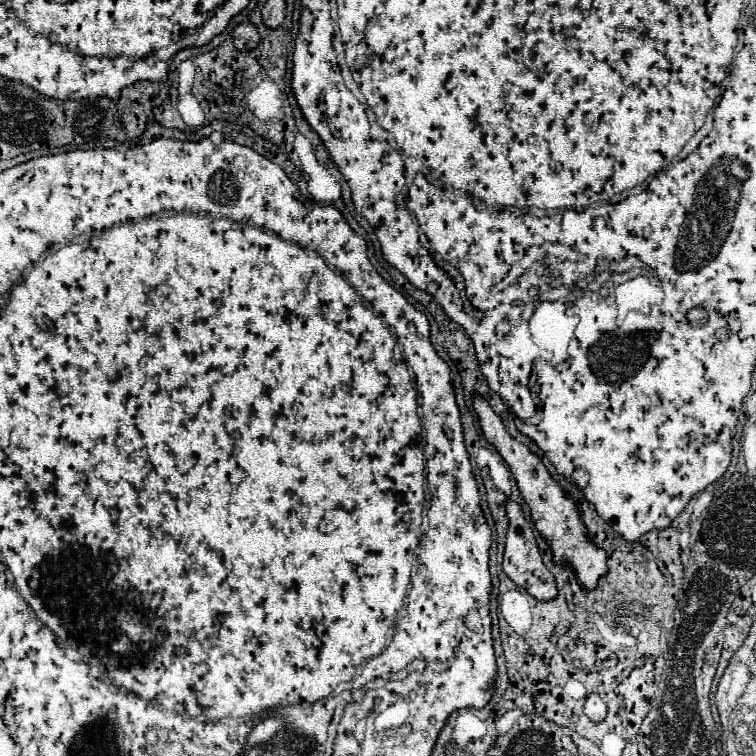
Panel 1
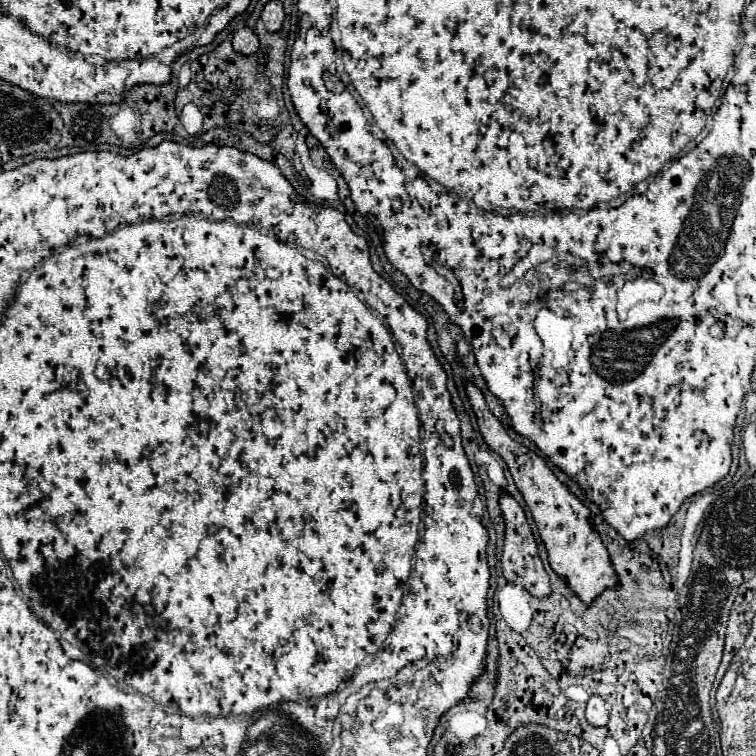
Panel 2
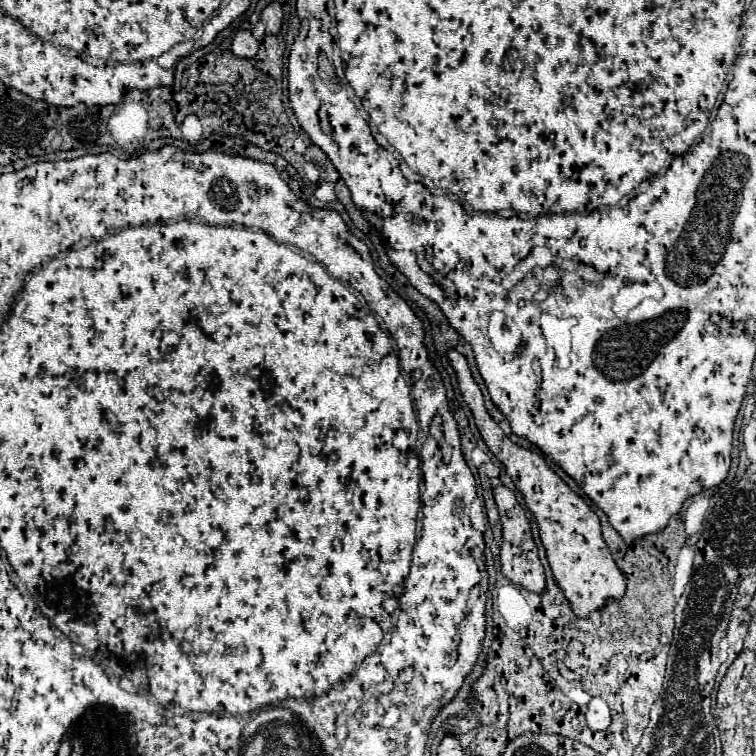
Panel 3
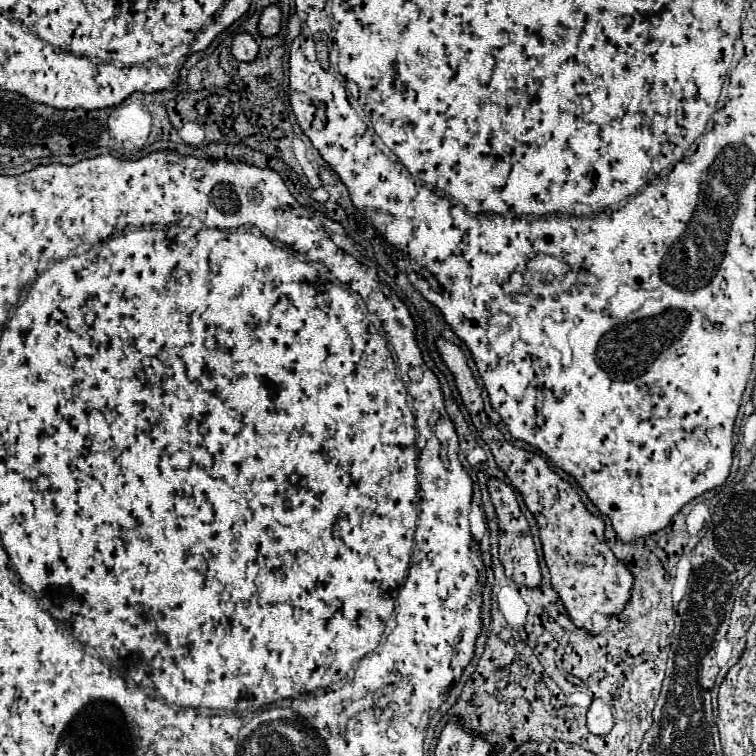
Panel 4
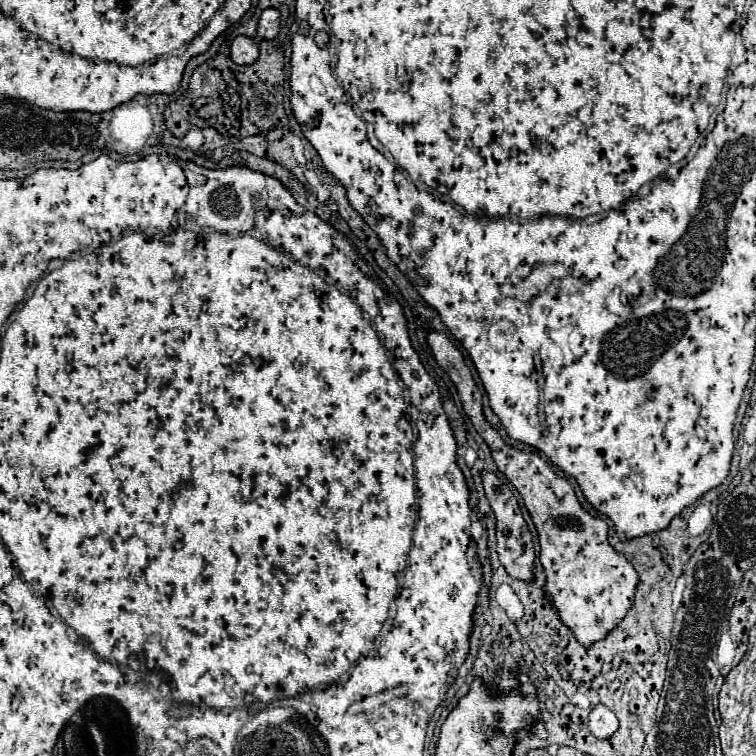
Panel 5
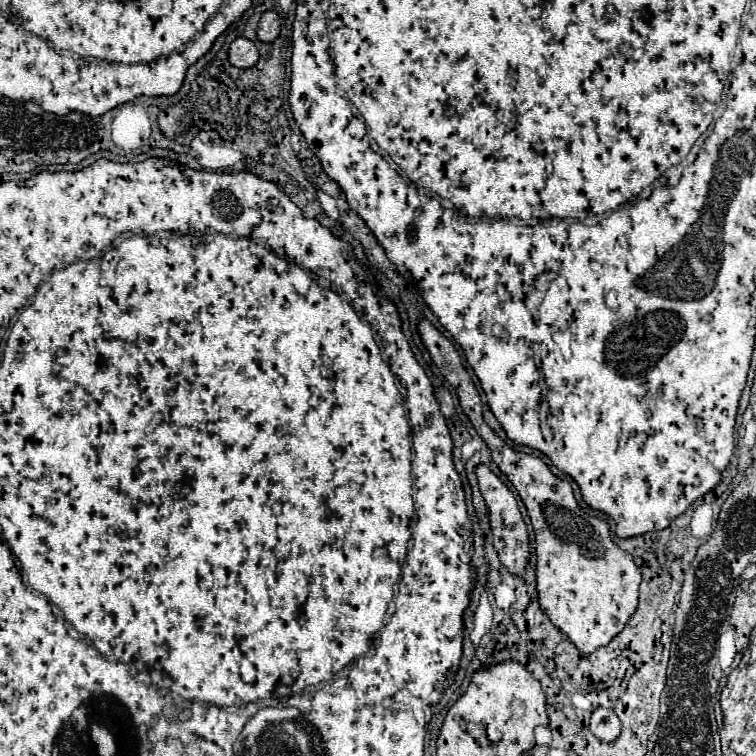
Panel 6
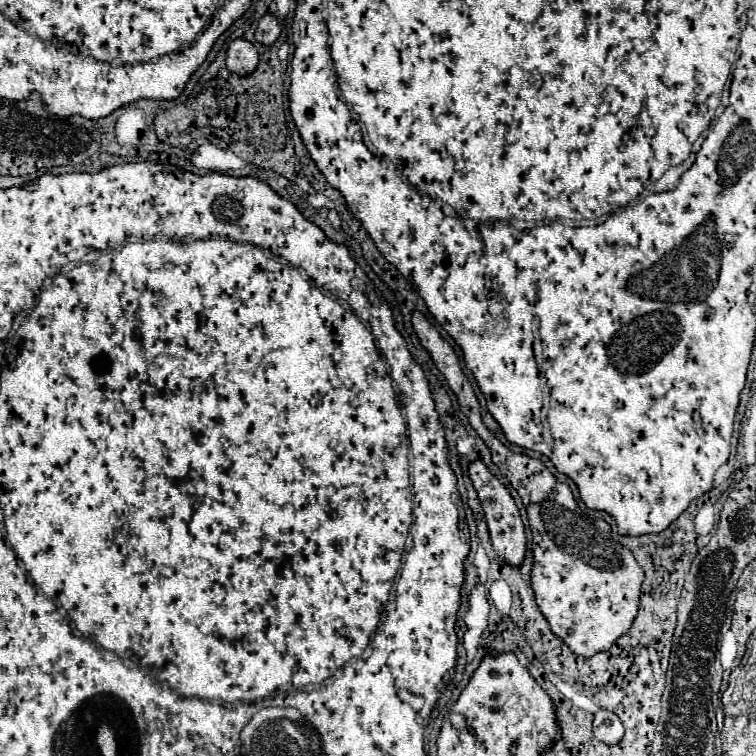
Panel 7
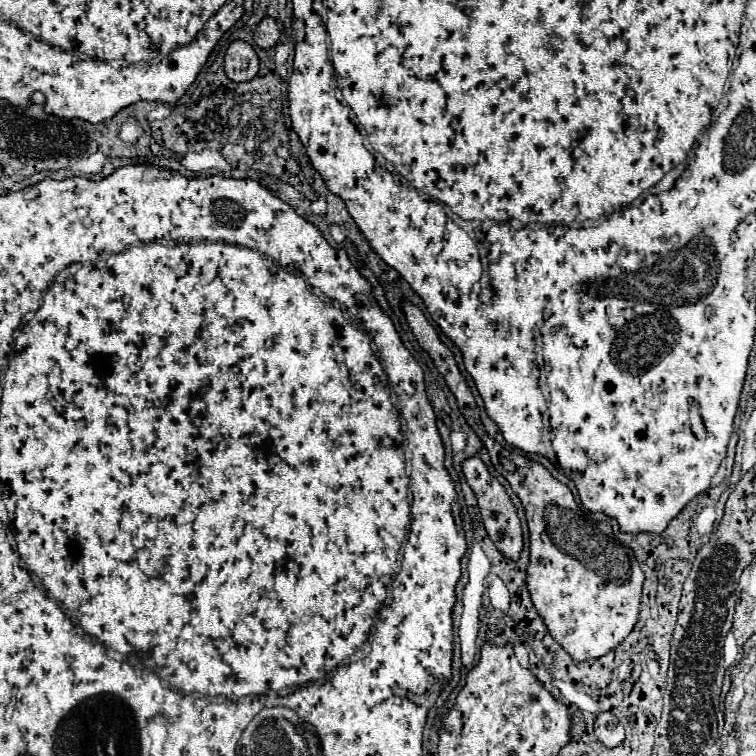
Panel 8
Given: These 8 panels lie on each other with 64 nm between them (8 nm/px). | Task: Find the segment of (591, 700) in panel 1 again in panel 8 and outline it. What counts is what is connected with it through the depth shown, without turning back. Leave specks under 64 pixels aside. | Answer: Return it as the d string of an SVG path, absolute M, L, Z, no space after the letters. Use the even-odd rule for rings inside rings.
M600 712L594 722L594 734L604 746L614 748L624 740L624 726L618 722L614 714Z

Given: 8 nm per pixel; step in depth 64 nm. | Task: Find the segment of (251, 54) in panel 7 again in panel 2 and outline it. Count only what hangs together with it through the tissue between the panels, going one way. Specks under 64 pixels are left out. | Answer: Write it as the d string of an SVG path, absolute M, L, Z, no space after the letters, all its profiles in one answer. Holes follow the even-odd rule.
M240 28L234 38L232 38L232 46L236 52L240 54L254 54L258 50L258 38L254 34L252 28Z

